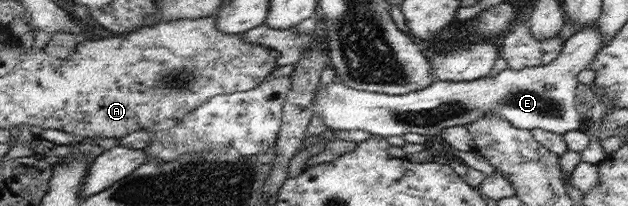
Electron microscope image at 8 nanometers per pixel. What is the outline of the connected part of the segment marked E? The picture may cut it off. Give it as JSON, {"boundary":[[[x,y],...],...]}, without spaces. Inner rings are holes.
{"boundary":[[[584,26],[563,43],[563,49],[546,66],[502,70],[494,77],[452,82],[434,80],[430,86],[408,94],[384,94],[356,90],[337,79],[326,88],[317,88],[313,98],[317,117],[334,130],[366,130],[380,136],[404,136],[409,131],[425,136],[439,133],[448,126],[466,126],[488,113],[504,117],[516,128],[543,128],[563,135],[580,128],[581,116],[576,108],[576,76],[589,67],[603,47],[603,34],[598,27]]]}

